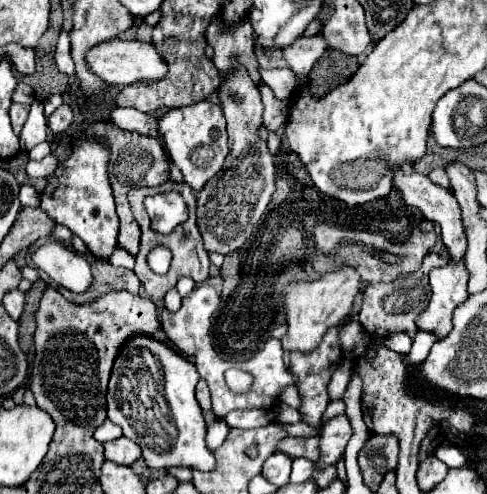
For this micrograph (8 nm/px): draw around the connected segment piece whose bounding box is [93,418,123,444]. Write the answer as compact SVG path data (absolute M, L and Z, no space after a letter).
M109 418L99 426L99 428L95 428L95 432L93 432L93 438L97 440L97 442L109 442L109 440L117 440L119 436L123 436L123 432L121 432L121 428L117 426L117 424L113 424Z

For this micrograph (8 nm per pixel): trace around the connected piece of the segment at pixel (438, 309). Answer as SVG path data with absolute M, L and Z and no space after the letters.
M447 264L443 268L435 268L429 274L431 280L431 300L425 312L417 318L417 330L429 332L435 338L445 338L453 328L451 316L453 310L467 300L467 270L465 264Z

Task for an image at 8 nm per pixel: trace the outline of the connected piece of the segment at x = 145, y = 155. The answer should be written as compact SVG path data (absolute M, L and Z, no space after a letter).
M111 120L89 124L81 134L77 134L75 140L83 142L85 138L103 140L111 148L111 154L109 154L109 182L111 182L111 188L113 188L113 194L115 194L117 214L119 214L119 220L121 220L119 246L123 250L127 250L131 256L135 256L139 252L141 230L139 230L137 220L133 218L133 212L131 212L131 206L129 206L129 200L127 200L127 186L131 186L131 188L137 188L137 186L161 186L165 182L169 166L167 166L165 154L161 150L161 144L155 138L149 138L149 136L143 136L143 134L137 134L137 132L121 130Z

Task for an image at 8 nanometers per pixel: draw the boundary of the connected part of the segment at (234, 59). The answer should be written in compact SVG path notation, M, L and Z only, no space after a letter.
M219 14L213 16L207 28L207 44L215 50L213 64L221 74L233 72L237 66L243 66L249 78L259 84L261 76L257 72L257 58L253 46L253 30L249 18L241 20L231 30L221 30Z

